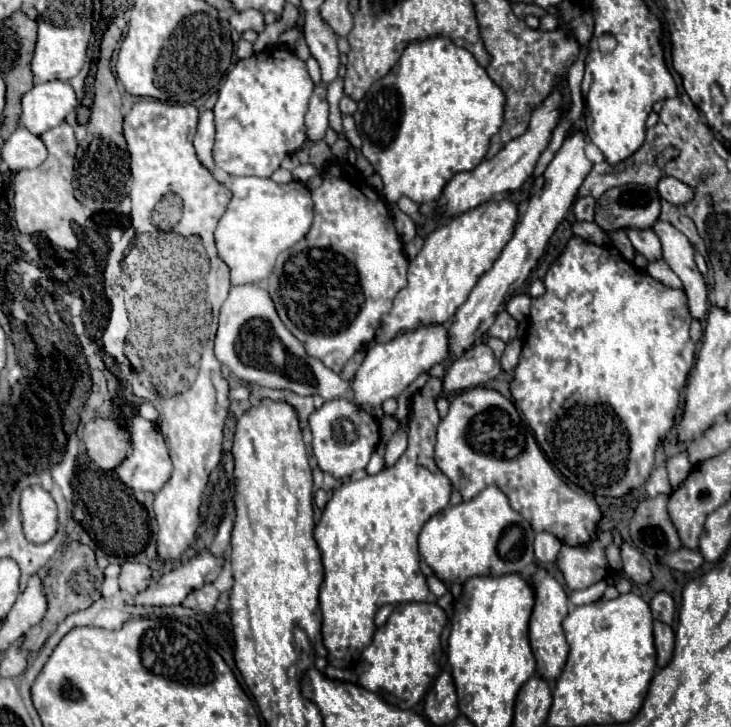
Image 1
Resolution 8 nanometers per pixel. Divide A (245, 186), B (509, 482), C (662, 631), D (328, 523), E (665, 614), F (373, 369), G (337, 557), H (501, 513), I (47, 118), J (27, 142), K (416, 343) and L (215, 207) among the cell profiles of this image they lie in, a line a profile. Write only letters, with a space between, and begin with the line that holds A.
A
B
C
D G
E
F K
H
I
J
L

